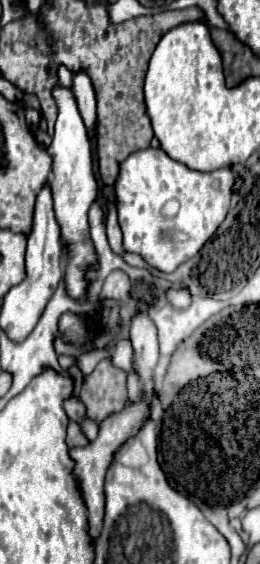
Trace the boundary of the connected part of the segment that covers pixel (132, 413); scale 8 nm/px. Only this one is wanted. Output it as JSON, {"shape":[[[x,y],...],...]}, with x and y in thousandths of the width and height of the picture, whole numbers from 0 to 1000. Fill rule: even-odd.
{"shape":[[[527,713],[527,716],[488,716],[481,727],[465,727],[458,734],[435,734],[419,738],[419,745],[396,745],[388,755],[381,755],[381,773],[342,784],[342,791],[327,794],[273,794],[265,798],[265,809],[273,816],[288,819],[288,830],[281,830],[281,840],[304,855],[304,872],[312,872],[312,883],[335,897],[335,943],[350,950],[350,957],[373,957],[381,943],[388,943],[388,933],[396,933],[396,897],[404,897],[404,879],[396,879],[396,848],[404,848],[404,837],[435,816],[435,805],[442,798],[496,777],[512,773],[550,745],[558,745],[558,734],[565,734],[565,716],[558,713]]]}

